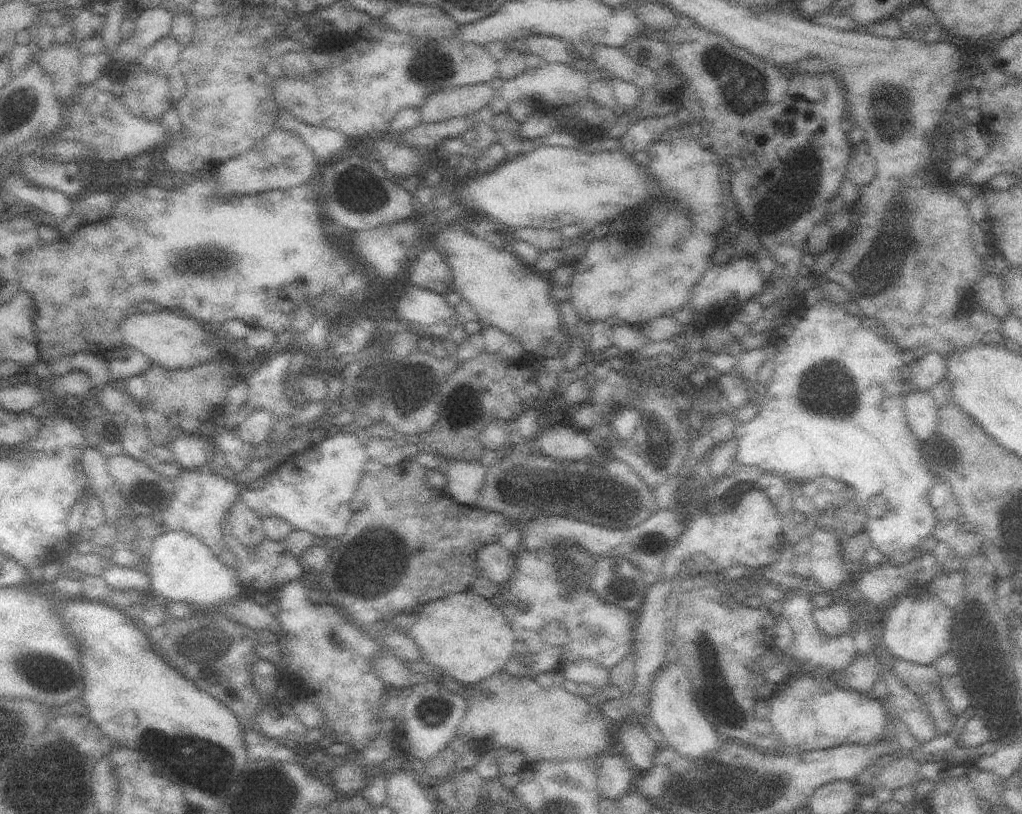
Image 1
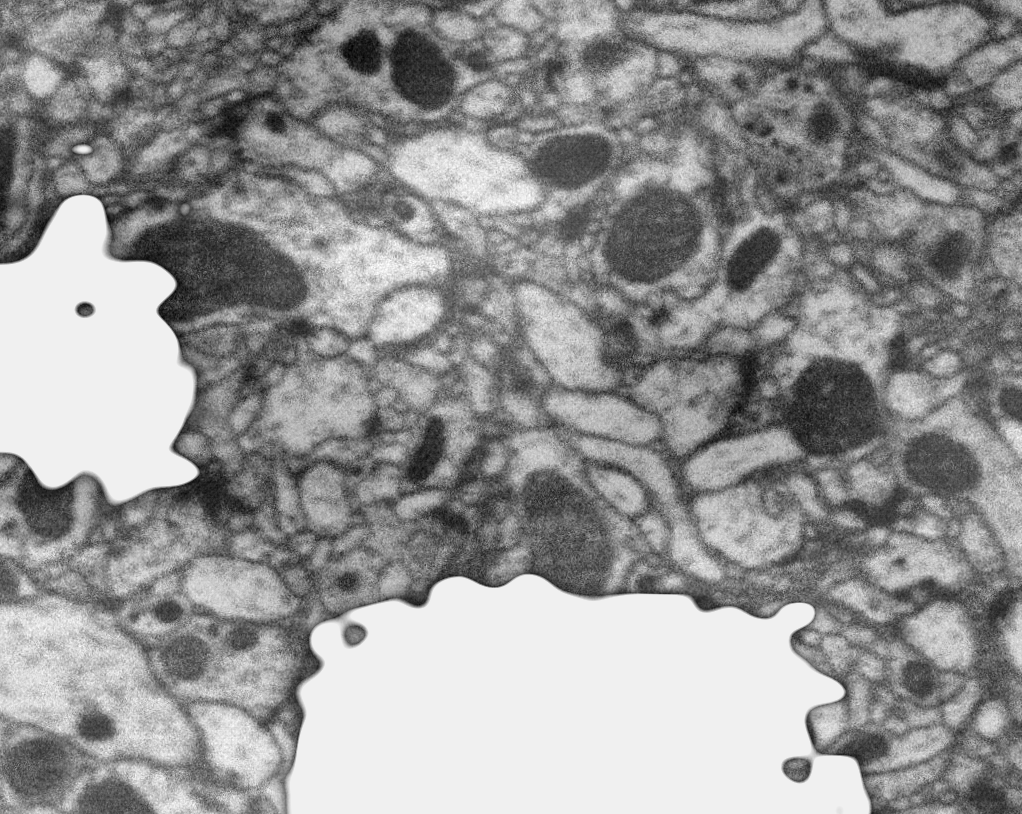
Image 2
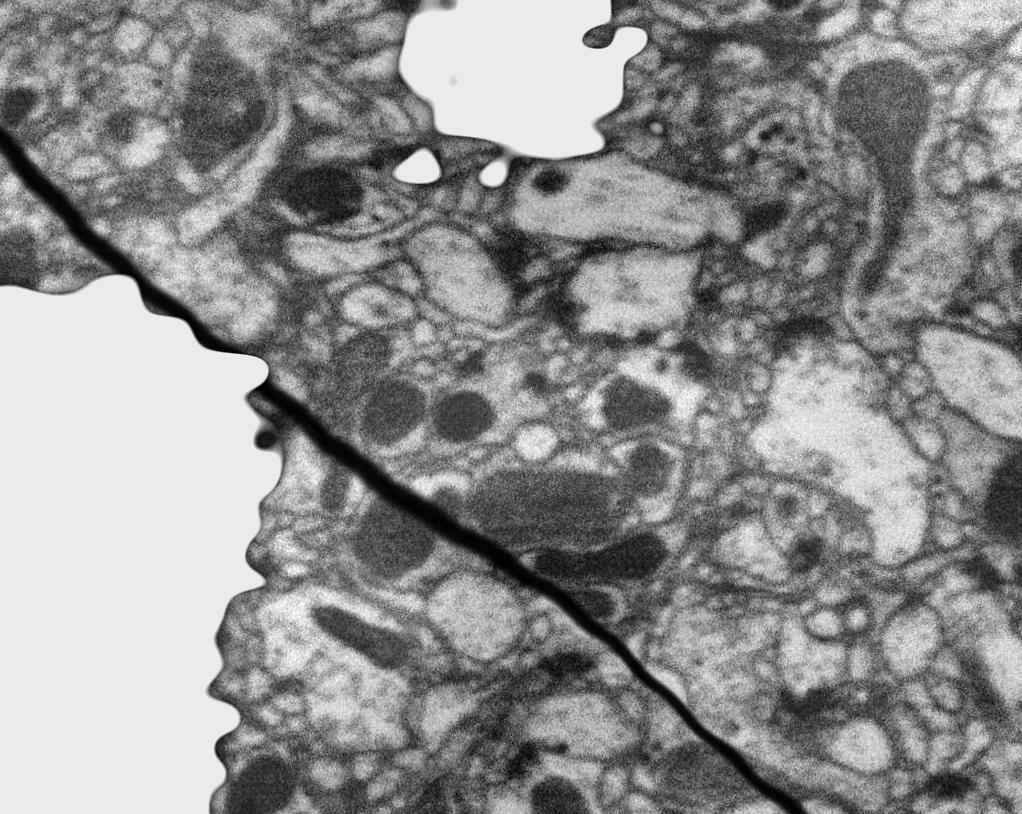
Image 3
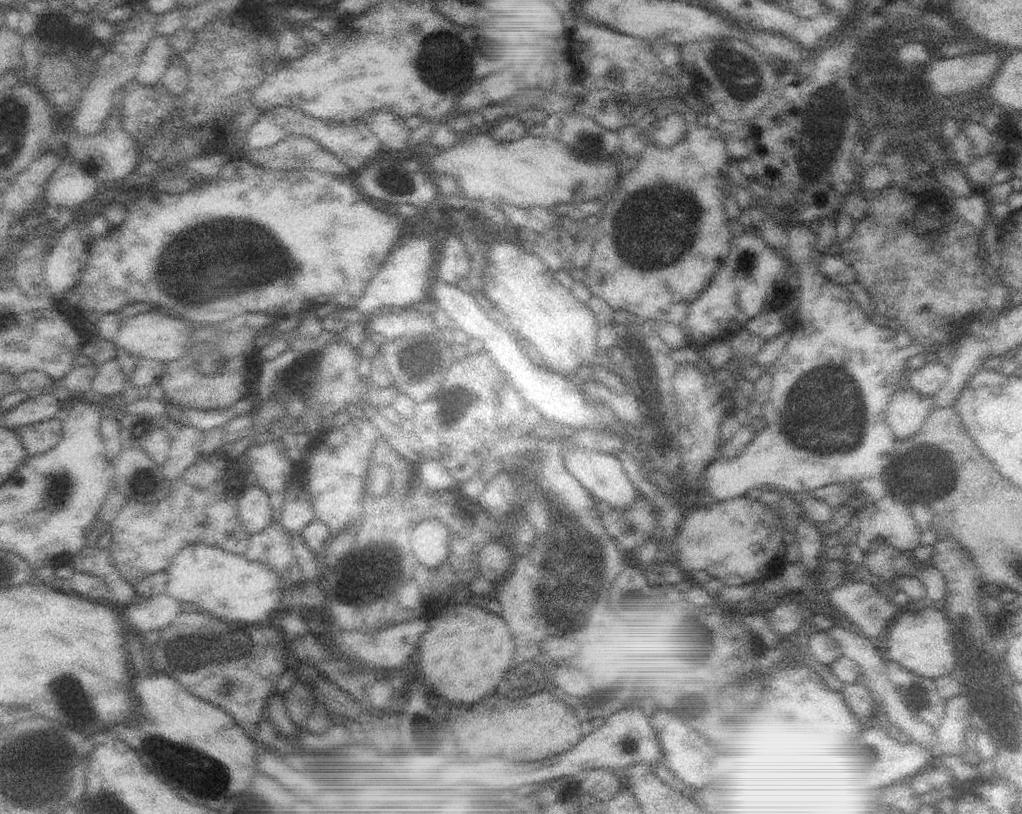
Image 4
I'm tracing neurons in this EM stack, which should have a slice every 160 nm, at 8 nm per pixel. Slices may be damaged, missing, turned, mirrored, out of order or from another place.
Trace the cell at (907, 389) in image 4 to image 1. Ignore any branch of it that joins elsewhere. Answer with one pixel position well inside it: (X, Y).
(922, 413)

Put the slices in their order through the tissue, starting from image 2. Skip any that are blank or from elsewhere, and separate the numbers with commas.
2, 4, 1, 3

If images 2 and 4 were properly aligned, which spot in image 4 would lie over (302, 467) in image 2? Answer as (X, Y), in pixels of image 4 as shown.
(315, 451)

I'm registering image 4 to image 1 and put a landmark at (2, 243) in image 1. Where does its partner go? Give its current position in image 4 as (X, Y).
(20, 250)

